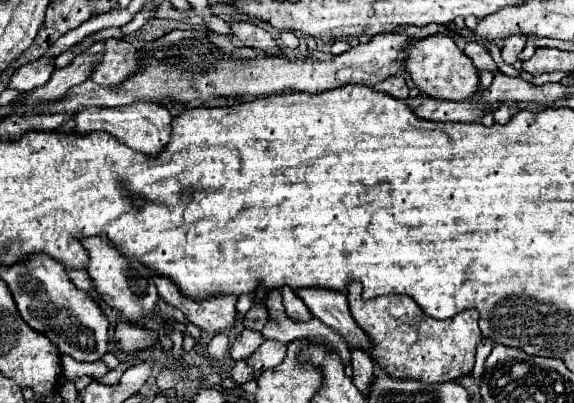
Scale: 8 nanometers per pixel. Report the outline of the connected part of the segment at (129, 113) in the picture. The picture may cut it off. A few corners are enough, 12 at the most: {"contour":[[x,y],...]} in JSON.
{"contour":[[154,102],[80,108],[76,132],[106,132],[158,156],[172,114]]}

